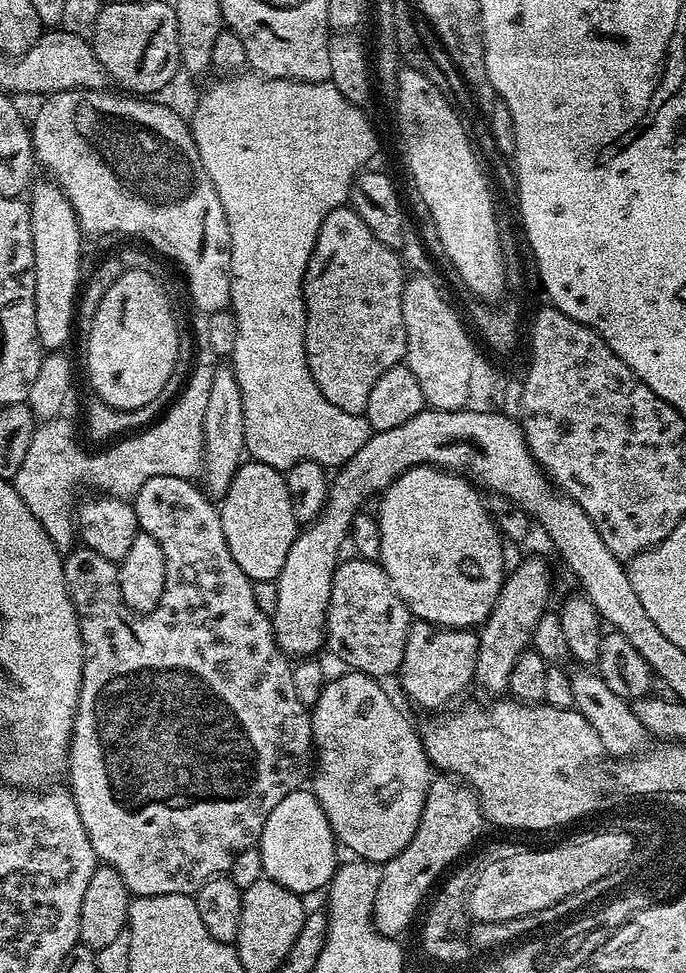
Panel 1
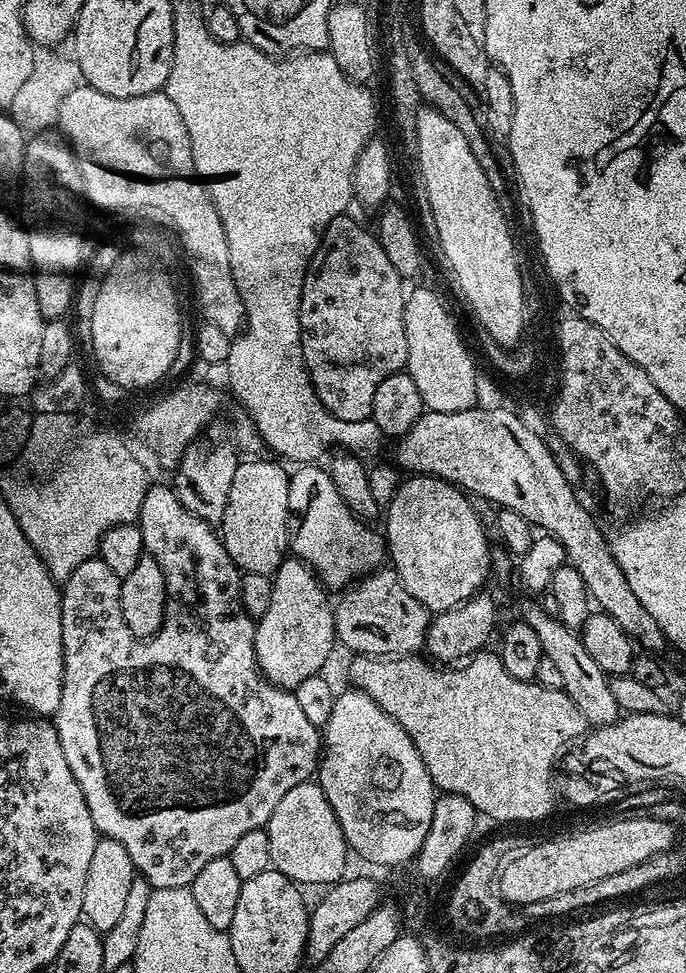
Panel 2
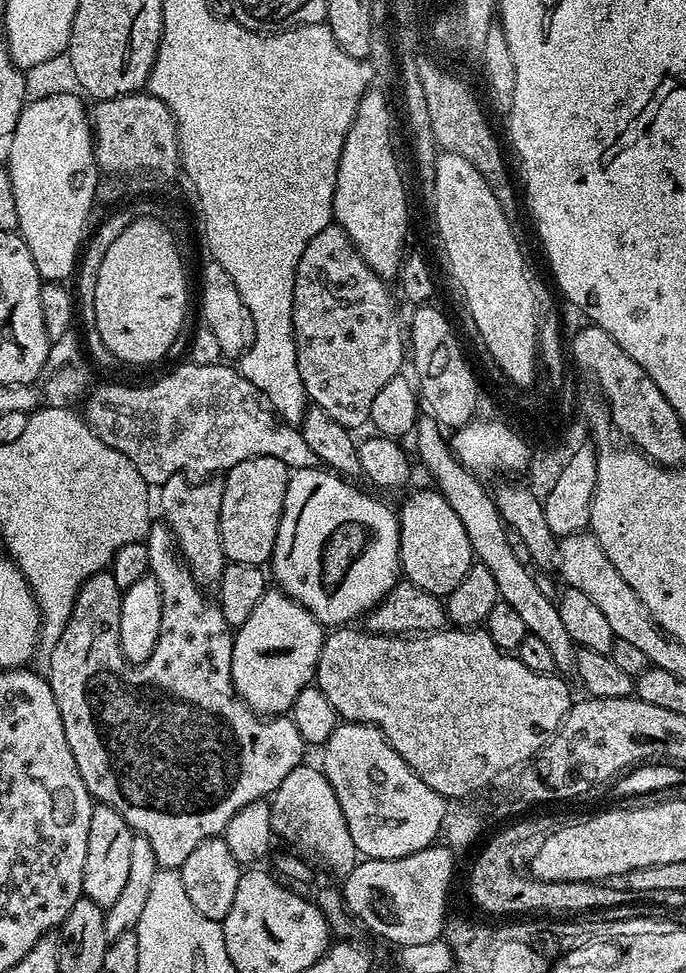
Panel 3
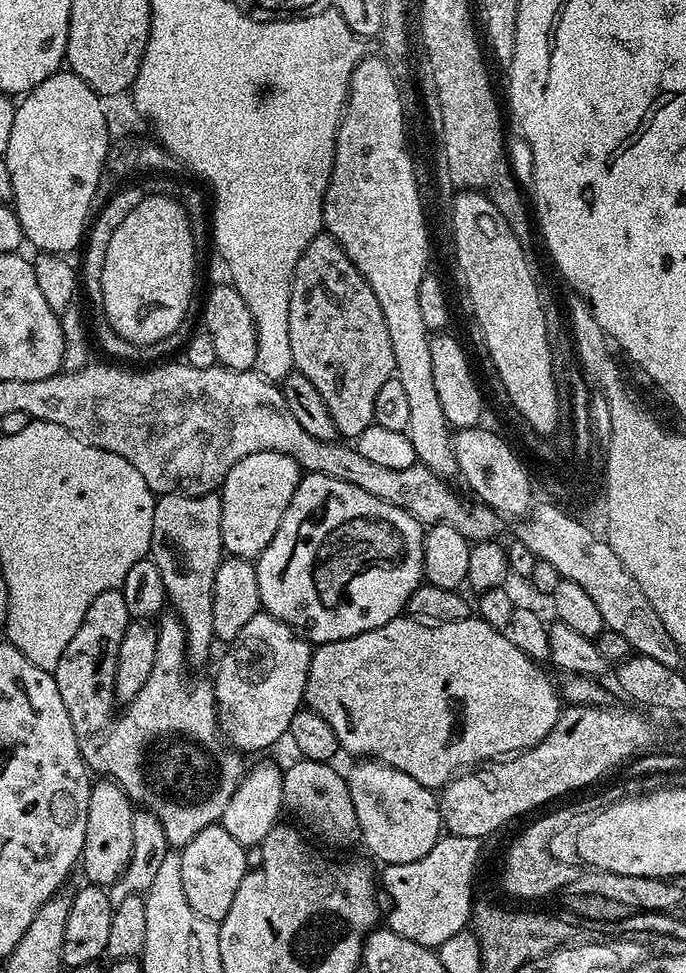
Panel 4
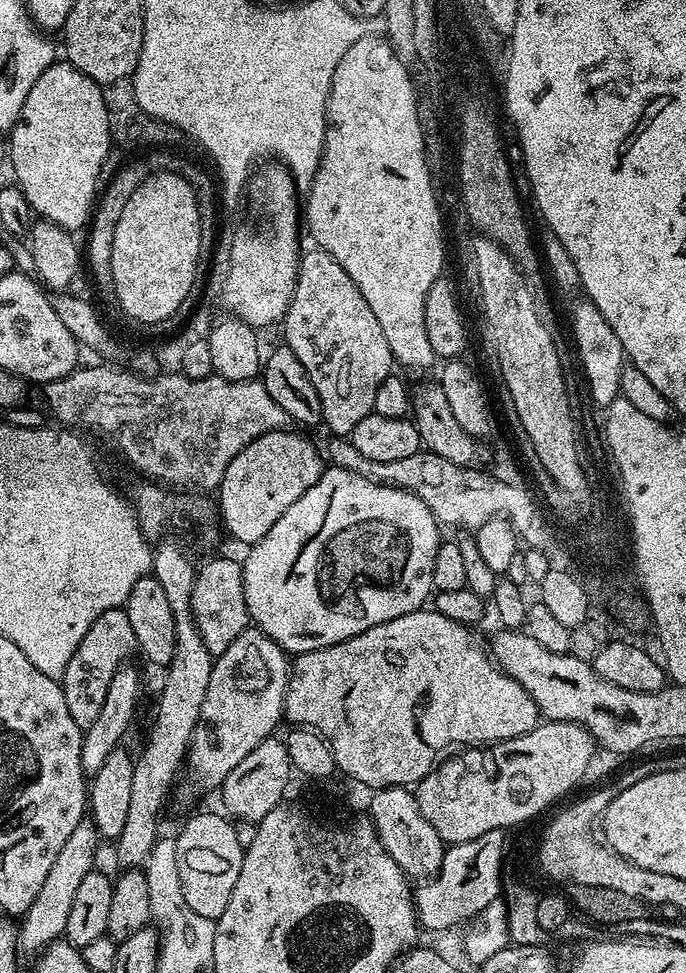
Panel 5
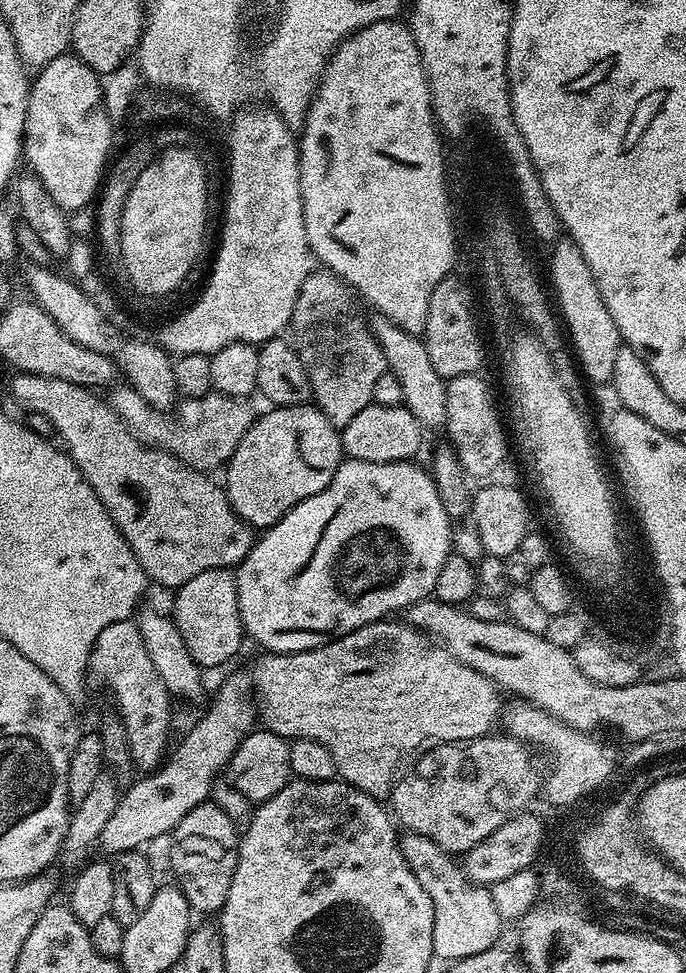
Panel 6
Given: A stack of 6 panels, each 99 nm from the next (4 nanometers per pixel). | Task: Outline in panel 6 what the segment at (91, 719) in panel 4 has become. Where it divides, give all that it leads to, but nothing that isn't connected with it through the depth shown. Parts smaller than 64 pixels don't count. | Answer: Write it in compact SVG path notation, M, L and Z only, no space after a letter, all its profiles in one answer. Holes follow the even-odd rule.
M135 619L110 622L110 626L98 634L88 659L88 670L93 677L98 676L102 683L108 684L116 699L115 707L124 719L133 765L144 774L161 767L170 748L168 735L172 732L174 700L166 690L166 682L158 678L158 670L154 670L146 655L146 646L142 643L142 634Z

